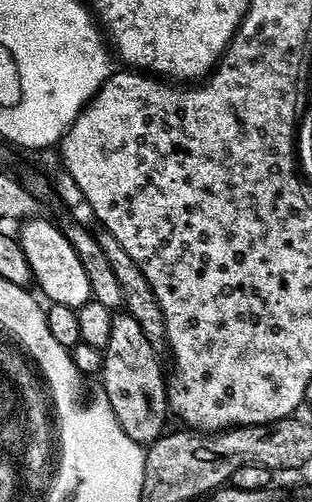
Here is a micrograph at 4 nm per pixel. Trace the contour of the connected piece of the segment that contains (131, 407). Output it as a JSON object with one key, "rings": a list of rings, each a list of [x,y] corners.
{"rings":[[[125,313],[114,315],[112,334],[108,337],[108,345],[102,356],[102,391],[106,394],[105,406],[116,413],[116,421],[120,421],[120,429],[132,437],[132,441],[149,445],[157,441],[167,430],[168,404],[166,401],[167,376],[162,376],[162,362],[148,345],[148,337],[144,337],[144,329],[136,322],[136,317]]]}

